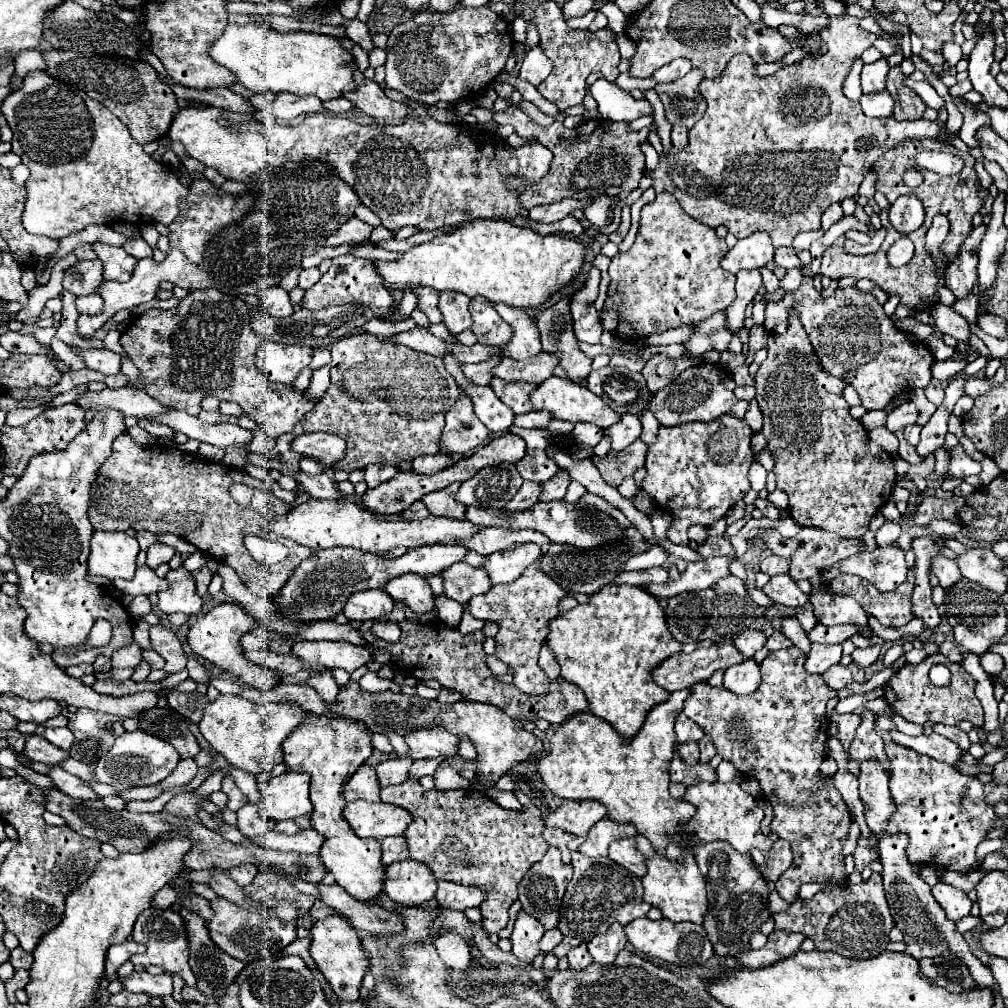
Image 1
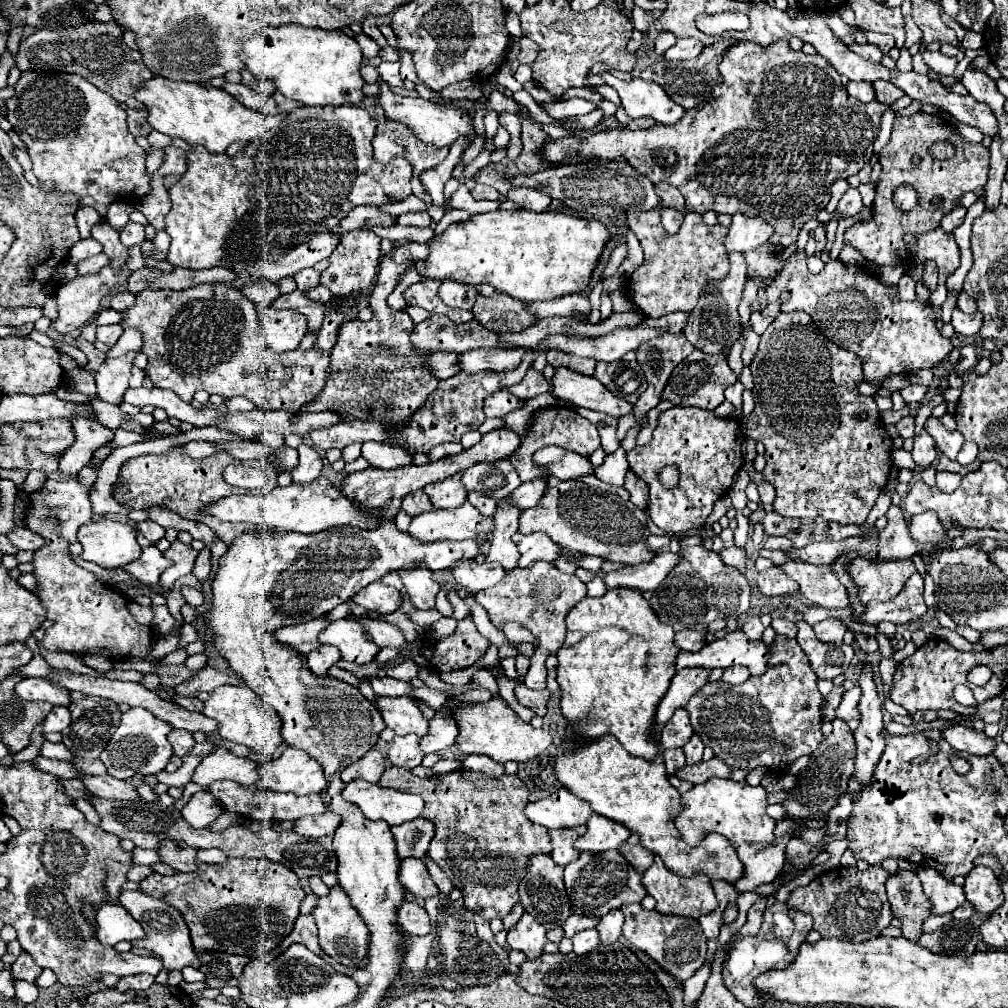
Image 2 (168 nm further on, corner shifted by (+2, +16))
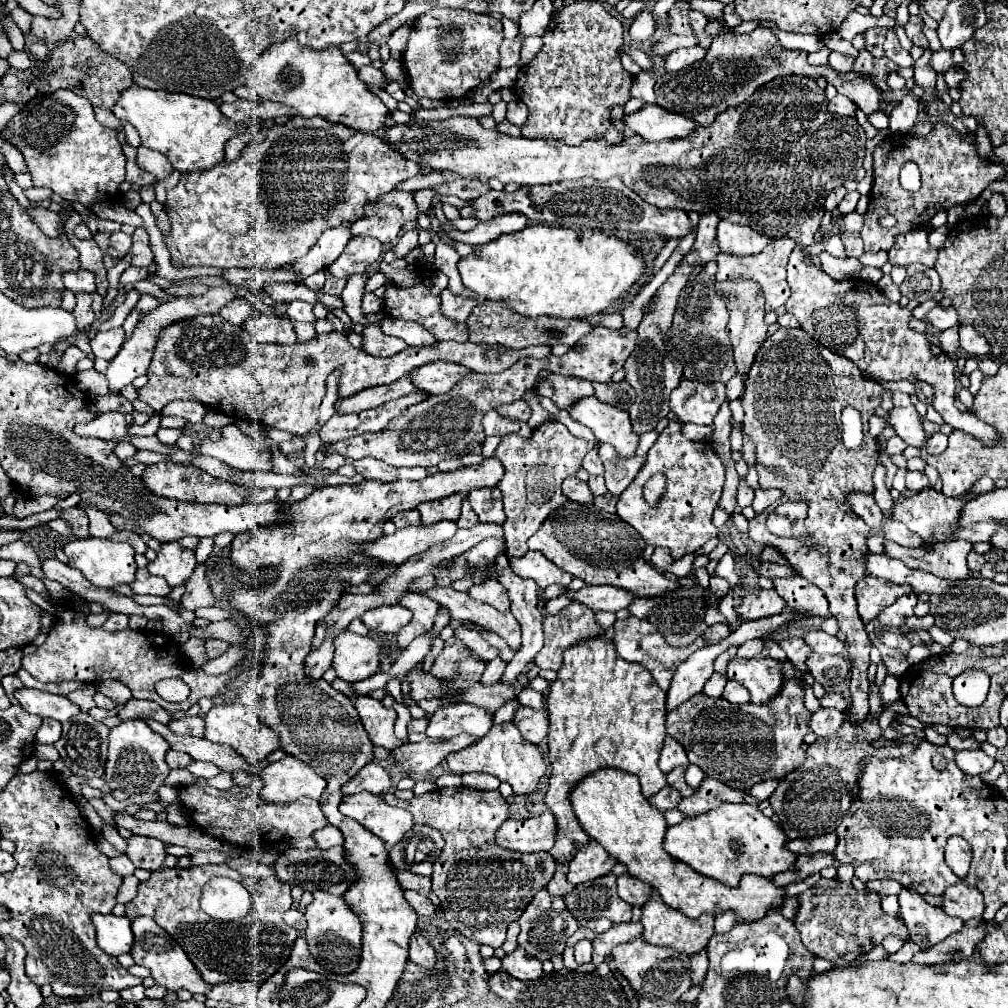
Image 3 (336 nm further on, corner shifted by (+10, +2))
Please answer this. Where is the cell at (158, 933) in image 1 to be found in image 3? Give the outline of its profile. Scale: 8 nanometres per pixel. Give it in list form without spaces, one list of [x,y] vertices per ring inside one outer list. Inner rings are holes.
[[[137,916],[137,918],[131,920],[131,928],[133,928],[133,934],[135,934],[135,944],[131,948],[131,956],[133,956],[135,964],[147,966],[151,970],[151,976],[155,978],[157,984],[167,986],[169,990],[187,988],[193,994],[197,994],[197,992],[199,994],[207,994],[209,992],[211,986],[203,982],[203,978],[195,970],[193,962],[187,958],[183,948],[161,926],[157,926],[157,922],[153,922],[153,918]]]

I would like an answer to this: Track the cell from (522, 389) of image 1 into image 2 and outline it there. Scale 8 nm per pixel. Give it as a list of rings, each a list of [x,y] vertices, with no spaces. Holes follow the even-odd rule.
[[[533,368],[527,372],[527,376],[525,376],[519,384],[507,388],[507,392],[515,394],[515,396],[521,398],[521,400],[535,398],[535,396],[539,396],[539,394],[545,394],[547,390],[549,390],[549,382],[543,378],[543,374],[535,372]]]

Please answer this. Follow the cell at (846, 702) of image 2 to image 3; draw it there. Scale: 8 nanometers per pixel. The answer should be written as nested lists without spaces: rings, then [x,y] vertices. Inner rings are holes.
[[[819,708],[811,716],[809,728],[817,736],[831,736],[831,734],[837,734],[837,730],[841,728],[841,722],[845,722],[845,712],[843,710],[837,710],[837,708]]]

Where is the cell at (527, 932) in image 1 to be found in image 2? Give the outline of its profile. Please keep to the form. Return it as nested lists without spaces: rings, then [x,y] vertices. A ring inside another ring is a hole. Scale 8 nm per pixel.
[[[525,912],[523,918],[519,920],[519,924],[509,930],[507,946],[511,950],[523,952],[529,960],[535,960],[543,954],[543,946],[547,942],[545,932],[547,930],[541,924],[537,924],[537,920],[533,920],[533,916],[529,916]]]

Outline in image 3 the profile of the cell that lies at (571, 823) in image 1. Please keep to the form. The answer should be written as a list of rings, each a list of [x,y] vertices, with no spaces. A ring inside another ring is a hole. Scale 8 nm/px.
[[[545,810],[541,816],[527,820],[505,820],[497,830],[497,844],[509,850],[541,852],[551,850],[557,838],[557,820]]]

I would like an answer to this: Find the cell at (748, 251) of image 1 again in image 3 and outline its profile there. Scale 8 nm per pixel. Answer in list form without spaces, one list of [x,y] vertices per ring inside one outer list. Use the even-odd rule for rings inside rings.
[[[723,220],[719,222],[719,228],[717,228],[717,240],[719,240],[721,252],[733,254],[733,256],[759,254],[771,242],[765,234],[757,234],[749,226],[739,226]]]

